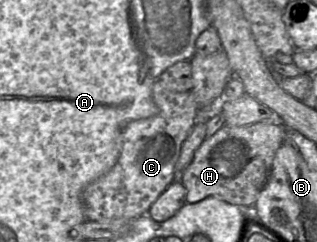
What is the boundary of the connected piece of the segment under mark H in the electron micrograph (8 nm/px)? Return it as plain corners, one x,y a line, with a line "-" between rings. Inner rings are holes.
280,121
258,122
248,126
224,125
212,137
205,139
181,176
180,181
186,188
186,202
196,203
207,197
216,197
242,208
253,208
268,180
275,153
283,144
285,134
286,127

